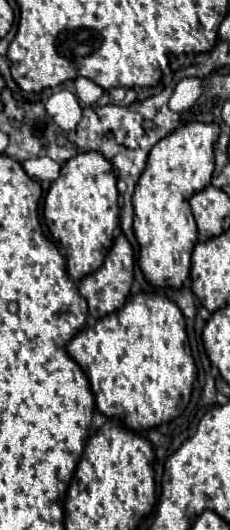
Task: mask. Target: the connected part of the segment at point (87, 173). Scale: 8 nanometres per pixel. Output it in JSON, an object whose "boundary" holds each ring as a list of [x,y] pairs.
{"boundary":[[[90,151],[90,153],[80,153],[72,159],[68,159],[62,169],[60,169],[60,177],[50,185],[48,193],[46,193],[46,199],[44,199],[44,219],[46,219],[46,225],[52,233],[52,237],[64,247],[66,251],[66,267],[68,267],[68,273],[74,277],[74,279],[82,279],[84,275],[90,275],[92,271],[96,271],[110,247],[112,247],[112,241],[114,241],[114,235],[116,235],[116,229],[120,225],[120,207],[118,207],[118,189],[116,189],[116,175],[112,171],[112,165],[96,151]]]}

